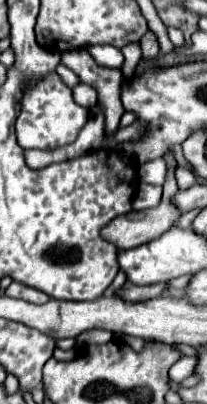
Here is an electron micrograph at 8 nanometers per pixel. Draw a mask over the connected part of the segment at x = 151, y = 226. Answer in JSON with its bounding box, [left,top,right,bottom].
[102,149,182,249]

